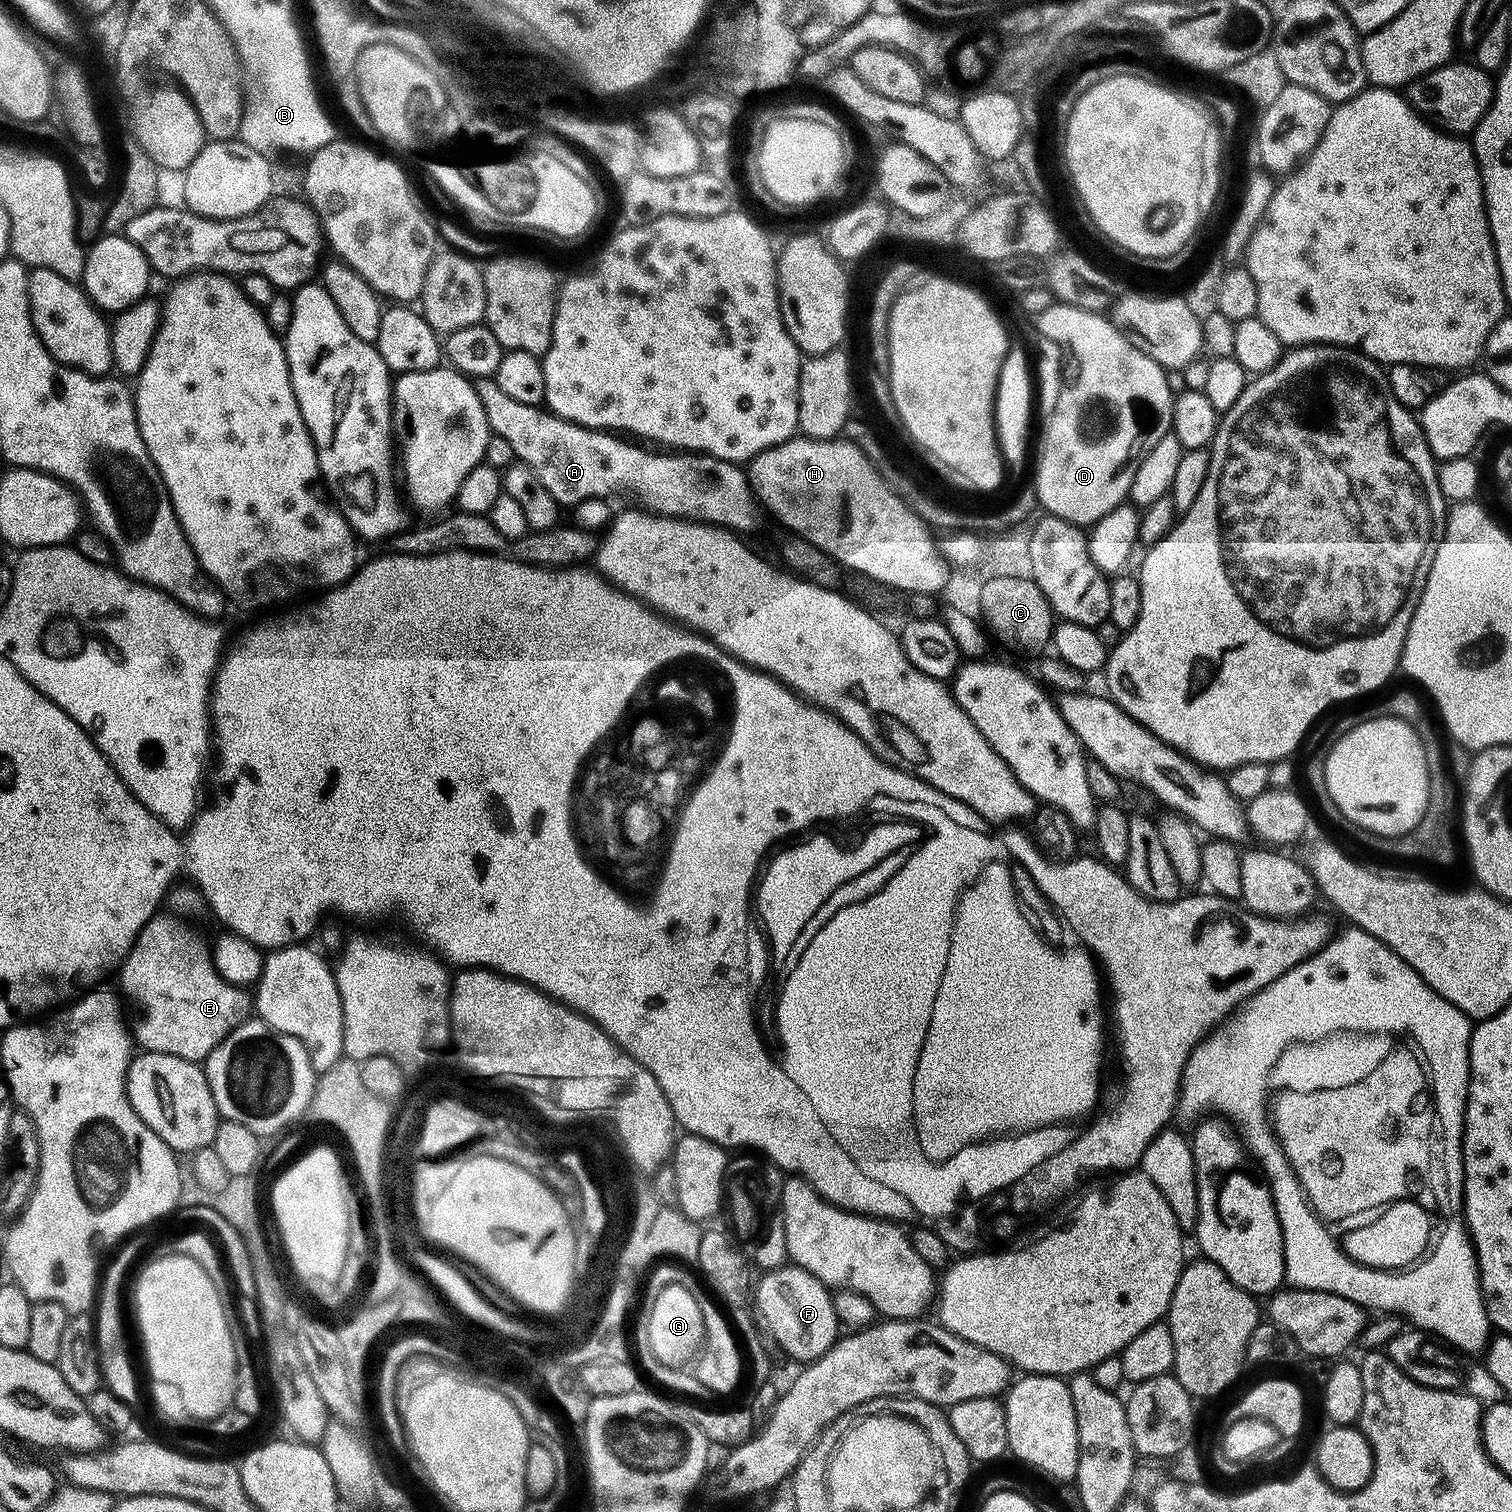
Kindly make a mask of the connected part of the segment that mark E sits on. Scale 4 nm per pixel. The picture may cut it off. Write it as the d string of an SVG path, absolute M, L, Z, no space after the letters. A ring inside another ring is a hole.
M157 914L150 917L146 926L142 926L142 930L136 935L131 950L118 965L118 973L120 972L118 992L130 1013L131 1035L143 1051L170 1054L190 1063L200 1064L208 1059L212 1051L240 1023L253 1015L254 1000L243 987L231 984L220 977L212 962L209 941L204 941L188 925L191 923L183 915L167 915Z

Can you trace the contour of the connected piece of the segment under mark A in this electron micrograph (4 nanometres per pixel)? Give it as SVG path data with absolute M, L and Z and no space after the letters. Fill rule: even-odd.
M494 378L477 379L475 385L478 402L482 402L482 410L486 410L486 422L491 435L506 438L506 443L514 449L516 460L530 466L530 470L538 474L538 482L542 482L542 486L546 486L546 490L550 490L552 497L562 506L575 506L578 502L595 496L608 498L618 495L619 492L629 492L641 500L639 503L647 511L655 512L658 516L674 516L678 520L714 524L736 534L752 532L760 524L761 505L748 483L747 471L739 463L698 452L653 450L620 434L599 428L583 428L580 424L554 415L547 407L509 398Z

